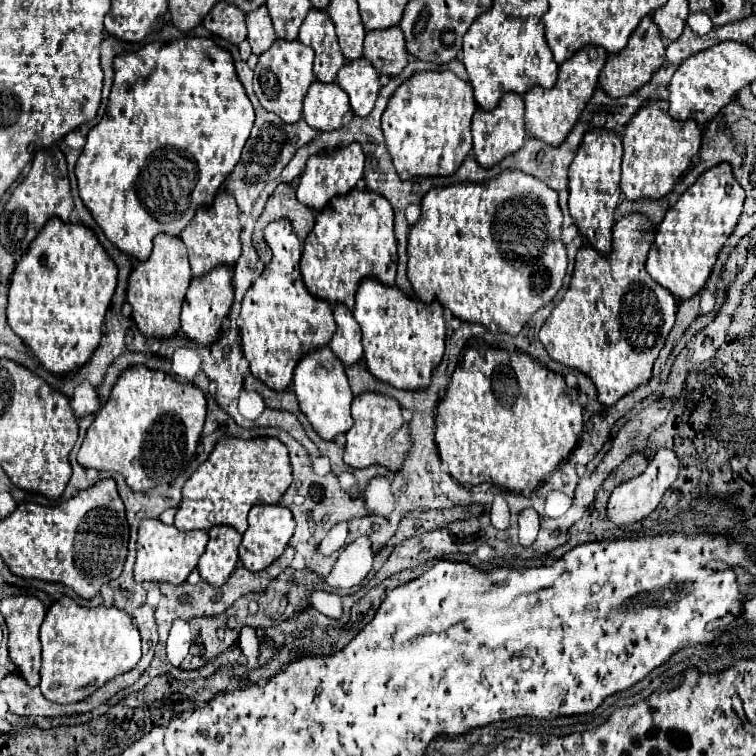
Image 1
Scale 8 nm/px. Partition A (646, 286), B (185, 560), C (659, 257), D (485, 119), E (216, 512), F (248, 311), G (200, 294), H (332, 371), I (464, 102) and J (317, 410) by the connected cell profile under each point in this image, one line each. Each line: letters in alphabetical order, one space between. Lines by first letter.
A
B
C
D
E
F
G
H J
I

